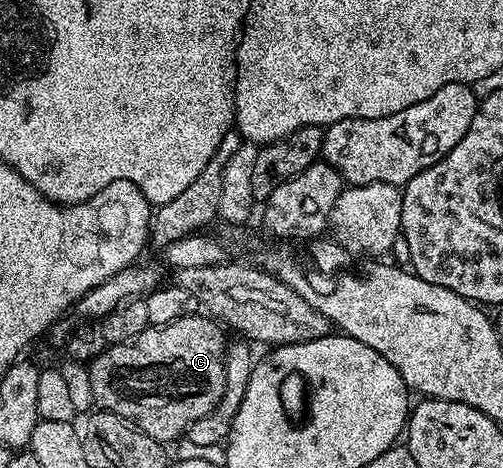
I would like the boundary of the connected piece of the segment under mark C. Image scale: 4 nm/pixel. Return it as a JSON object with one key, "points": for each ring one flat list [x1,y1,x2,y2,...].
{"points":[[199,316,182,317,168,325,152,325,125,343,107,345,103,353,89,363,91,393,95,396,95,405,100,410,123,417,153,440,162,443,178,442,190,425,201,419,201,415,209,415,209,411,221,403,221,395,225,391,228,342,223,341,224,330,220,322,210,316]]}

